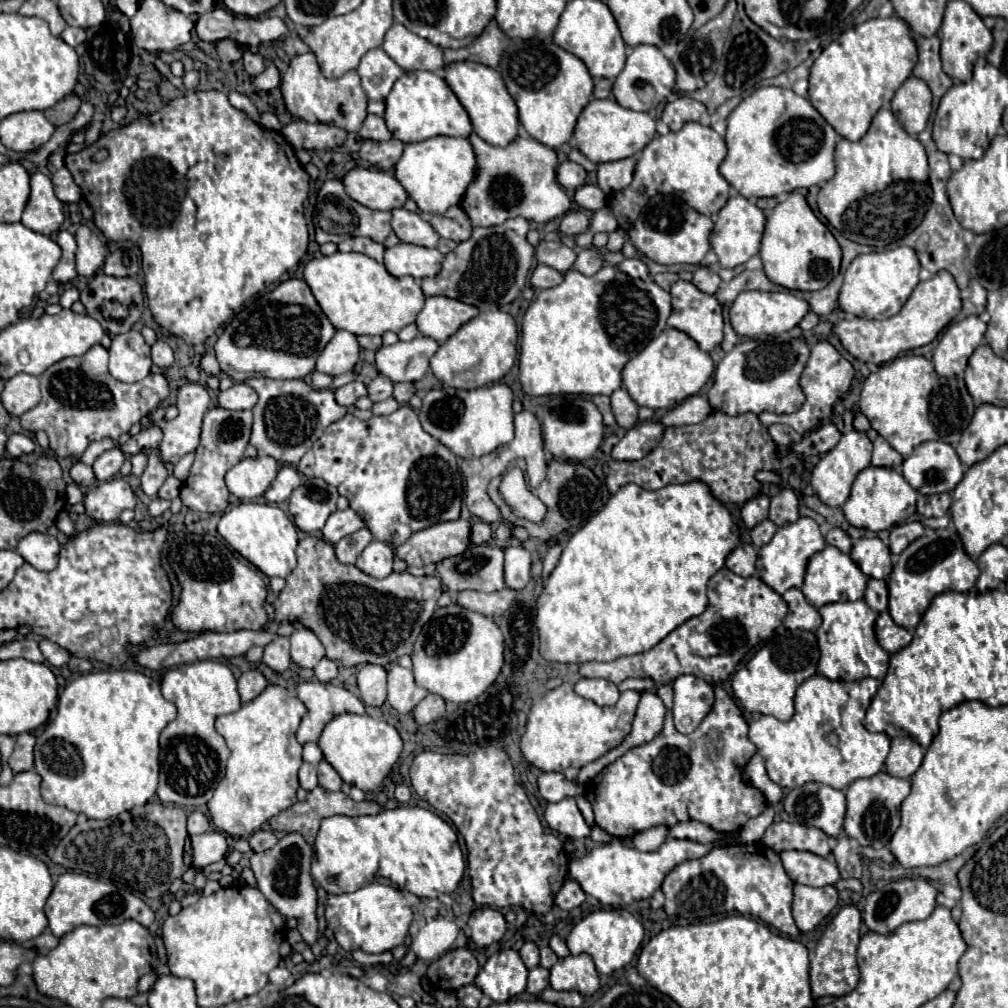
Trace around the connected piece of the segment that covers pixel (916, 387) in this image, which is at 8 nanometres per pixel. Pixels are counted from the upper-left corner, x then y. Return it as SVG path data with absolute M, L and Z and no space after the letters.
M904 355L872 373L860 393L860 411L902 457L924 441L956 445L974 415L974 401L960 377L940 377L926 357Z

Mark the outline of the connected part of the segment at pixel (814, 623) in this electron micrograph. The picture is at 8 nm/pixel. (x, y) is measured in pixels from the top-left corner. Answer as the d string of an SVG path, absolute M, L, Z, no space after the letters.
M788 589L784 595L784 601L788 603L788 615L784 619L784 625L788 629L804 629L804 631L816 631L822 623L816 607L812 607L800 589Z

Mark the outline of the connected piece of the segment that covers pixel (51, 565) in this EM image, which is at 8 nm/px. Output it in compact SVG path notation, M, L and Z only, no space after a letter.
M30 533L18 543L18 553L38 571L52 571L58 567L60 543L50 533Z

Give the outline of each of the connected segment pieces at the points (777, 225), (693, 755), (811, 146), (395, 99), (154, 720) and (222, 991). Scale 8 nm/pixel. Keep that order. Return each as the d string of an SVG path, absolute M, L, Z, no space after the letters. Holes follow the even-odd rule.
M790 193L774 207L766 221L760 257L770 281L800 291L816 291L826 287L840 271L842 252L828 227L808 207L804 195Z
M660 685L656 695L666 705L662 733L608 765L586 783L596 825L618 839L630 839L654 825L676 825L688 819L702 821L716 831L740 831L744 823L766 809L762 793L742 781L742 767L756 753L748 739L748 723L734 699L718 685L712 711L690 735L682 735L672 723L672 685ZM664 767L668 769L664 773Z
M760 87L728 115L728 155L720 165L720 173L744 197L778 197L800 187L820 185L836 173L836 139L834 127L806 97L784 87Z
M406 71L394 83L386 99L384 121L392 137L400 139L402 143L418 143L438 135L468 137L472 133L472 123L466 109L448 87L446 79L434 71Z
M92 671L92 673L76 677L72 683L66 685L64 693L58 699L56 719L50 721L44 733L36 739L34 759L36 759L36 771L42 777L42 799L50 805L60 805L70 811L84 813L88 819L110 819L114 815L120 815L122 811L130 811L132 807L144 805L156 793L156 785L158 785L158 755L160 755L158 737L172 719L176 719L176 705L162 697L158 681L154 681L152 677L140 671Z
M248 885L222 887L212 895L200 897L194 905L184 907L176 917L168 917L162 925L162 937L168 951L168 967L176 977L188 977L196 983L200 1007L222 1007L256 995L266 983L268 973L280 963L280 943L284 941L284 917L256 889Z

